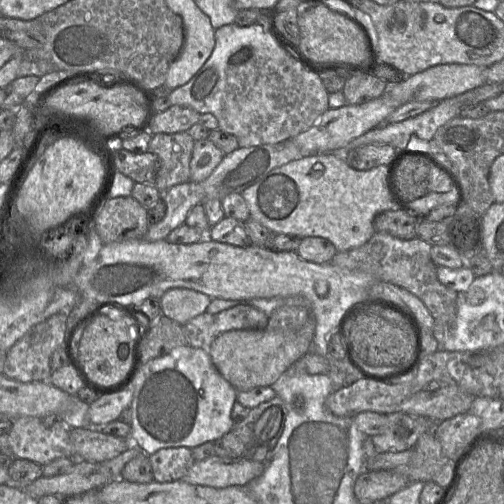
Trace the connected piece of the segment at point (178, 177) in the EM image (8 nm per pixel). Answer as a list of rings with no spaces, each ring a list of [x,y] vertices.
[[[187,132],[152,134],[151,153],[160,161],[155,186],[161,191],[190,181],[190,161],[195,140]]]

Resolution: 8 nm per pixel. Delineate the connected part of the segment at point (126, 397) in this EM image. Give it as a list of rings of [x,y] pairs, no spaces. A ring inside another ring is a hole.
[[[131,386],[124,391],[98,397],[88,407],[88,424],[95,428],[101,428],[110,422],[123,418],[123,414],[129,408],[131,401]]]

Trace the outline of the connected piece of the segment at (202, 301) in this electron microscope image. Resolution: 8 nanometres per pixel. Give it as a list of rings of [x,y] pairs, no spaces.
[[[172,288],[160,298],[161,313],[183,325],[205,313],[211,300],[210,296],[192,289]]]

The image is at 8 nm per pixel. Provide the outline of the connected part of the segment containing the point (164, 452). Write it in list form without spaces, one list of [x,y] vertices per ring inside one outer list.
[[[186,447],[160,449],[149,456],[154,481],[165,483],[182,479],[195,463]]]

